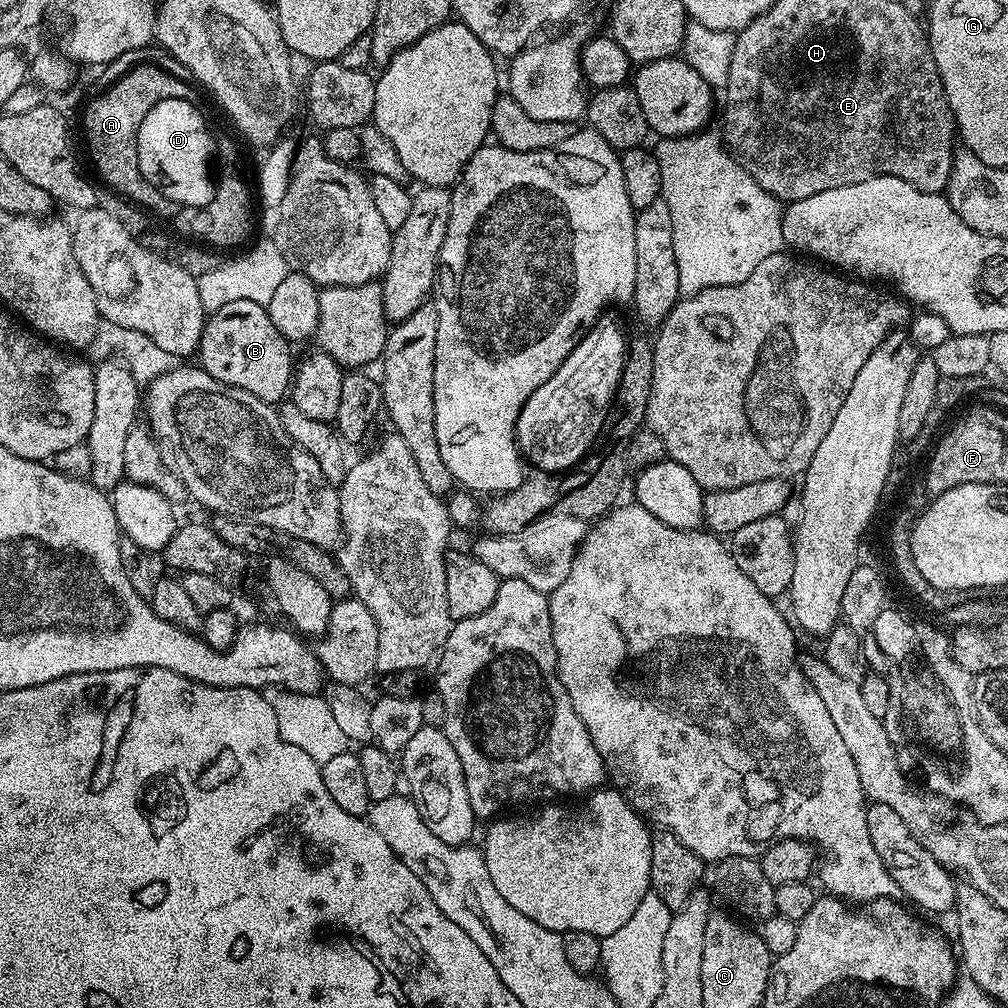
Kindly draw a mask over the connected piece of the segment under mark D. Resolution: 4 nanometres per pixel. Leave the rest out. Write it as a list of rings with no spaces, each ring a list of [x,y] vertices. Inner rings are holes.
[[[166,98],[158,102],[158,106],[154,106],[146,118],[142,118],[142,126],[138,130],[138,166],[142,166],[142,174],[160,191],[165,201],[172,203],[173,200],[176,206],[186,208],[206,206],[216,189],[212,172],[214,136],[211,131],[208,133],[208,124],[195,106],[191,100]]]

